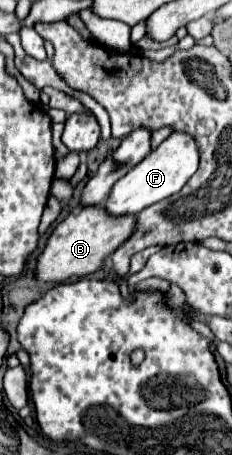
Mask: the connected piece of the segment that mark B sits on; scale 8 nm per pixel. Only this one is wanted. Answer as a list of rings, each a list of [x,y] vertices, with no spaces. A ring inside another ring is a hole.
[[[87,205],[81,207],[79,213],[69,213],[51,233],[47,239],[45,251],[37,259],[37,279],[41,281],[67,281],[67,279],[77,279],[89,273],[95,273],[101,269],[105,257],[113,255],[135,231],[137,217],[135,215],[109,215],[105,207],[97,205]]]

